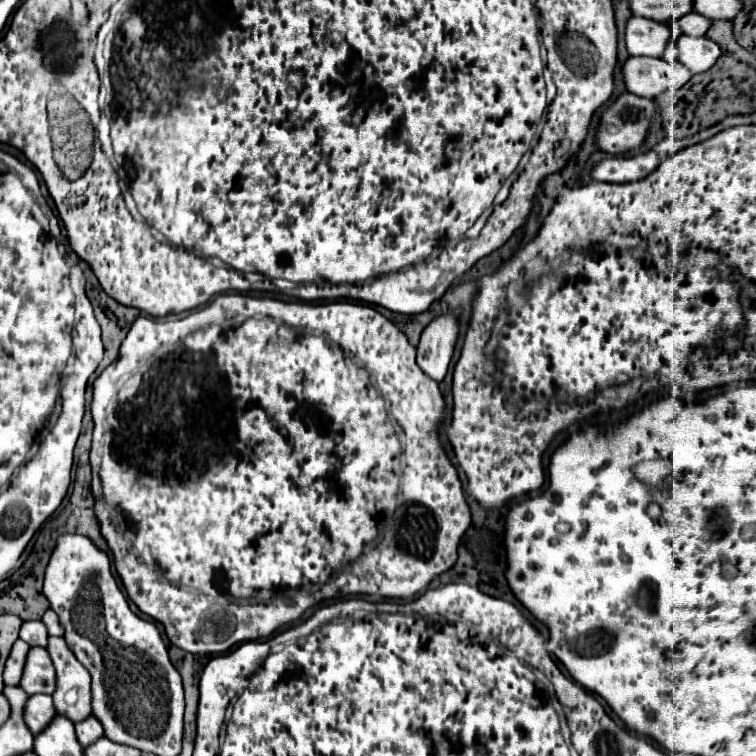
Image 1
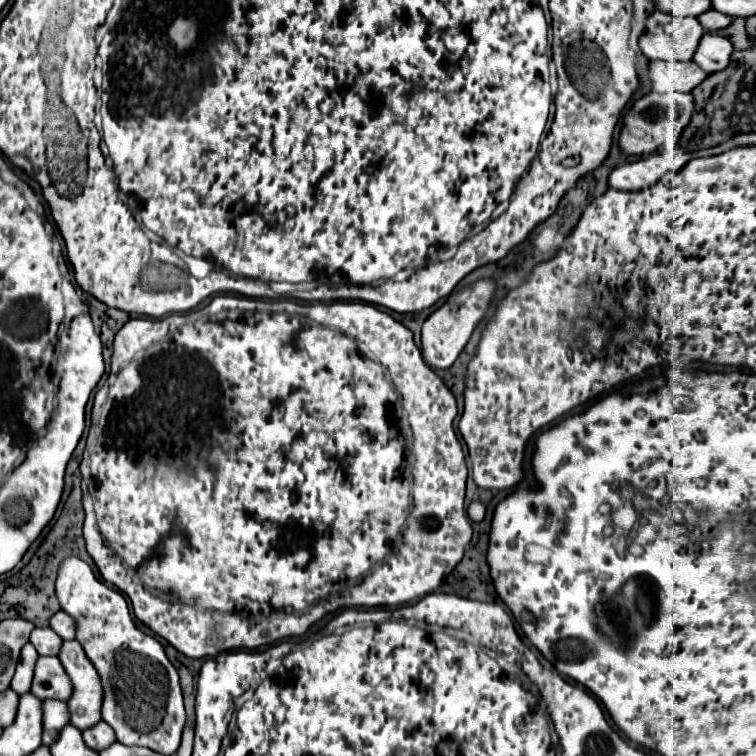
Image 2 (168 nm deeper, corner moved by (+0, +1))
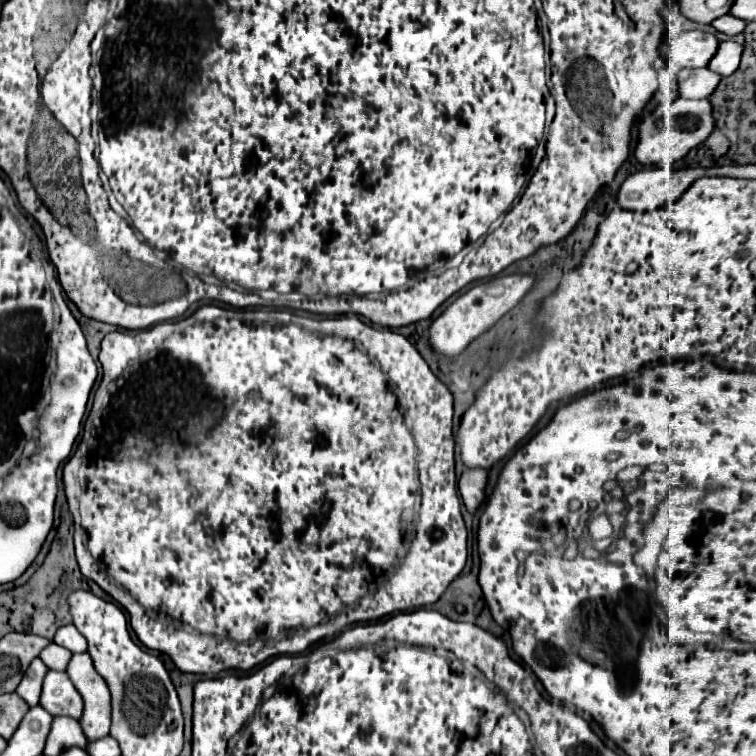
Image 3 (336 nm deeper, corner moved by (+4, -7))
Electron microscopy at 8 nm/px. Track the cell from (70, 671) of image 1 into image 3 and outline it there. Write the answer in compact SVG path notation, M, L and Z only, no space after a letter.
M87 652L73 654L67 666L67 676L83 698L83 714L79 724L87 740L99 740L109 734L111 724L111 696L103 678L95 672Z

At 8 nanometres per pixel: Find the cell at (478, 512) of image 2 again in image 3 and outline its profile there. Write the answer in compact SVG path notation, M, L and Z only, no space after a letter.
M463 472L459 480L459 492L463 496L463 504L467 506L469 514L475 514L485 502L485 484L487 472Z

